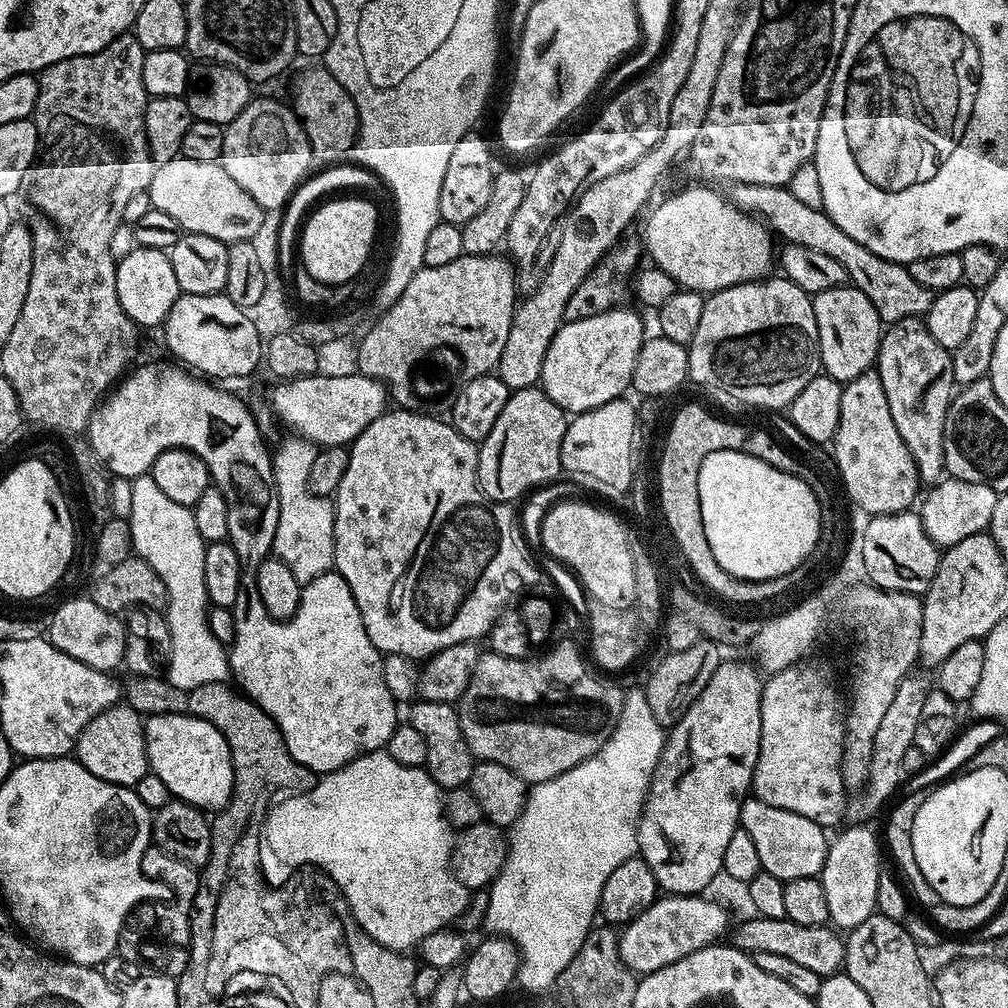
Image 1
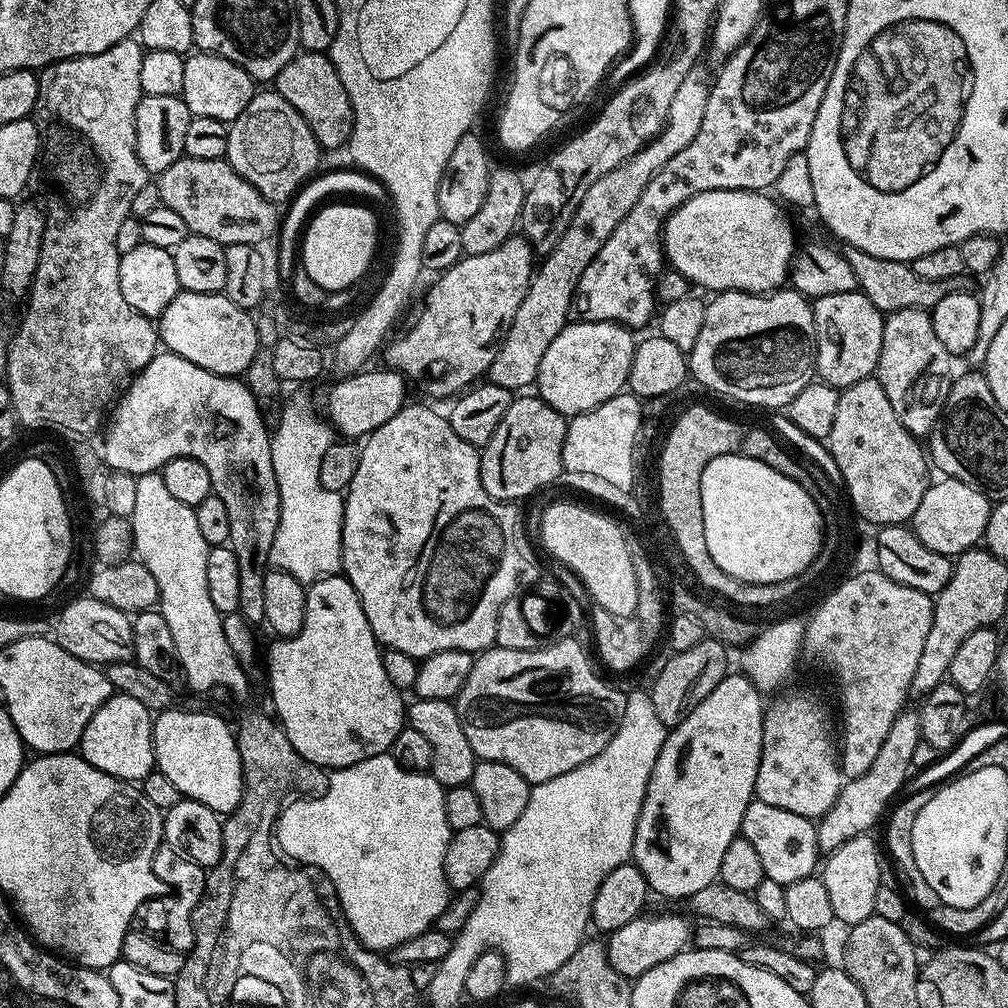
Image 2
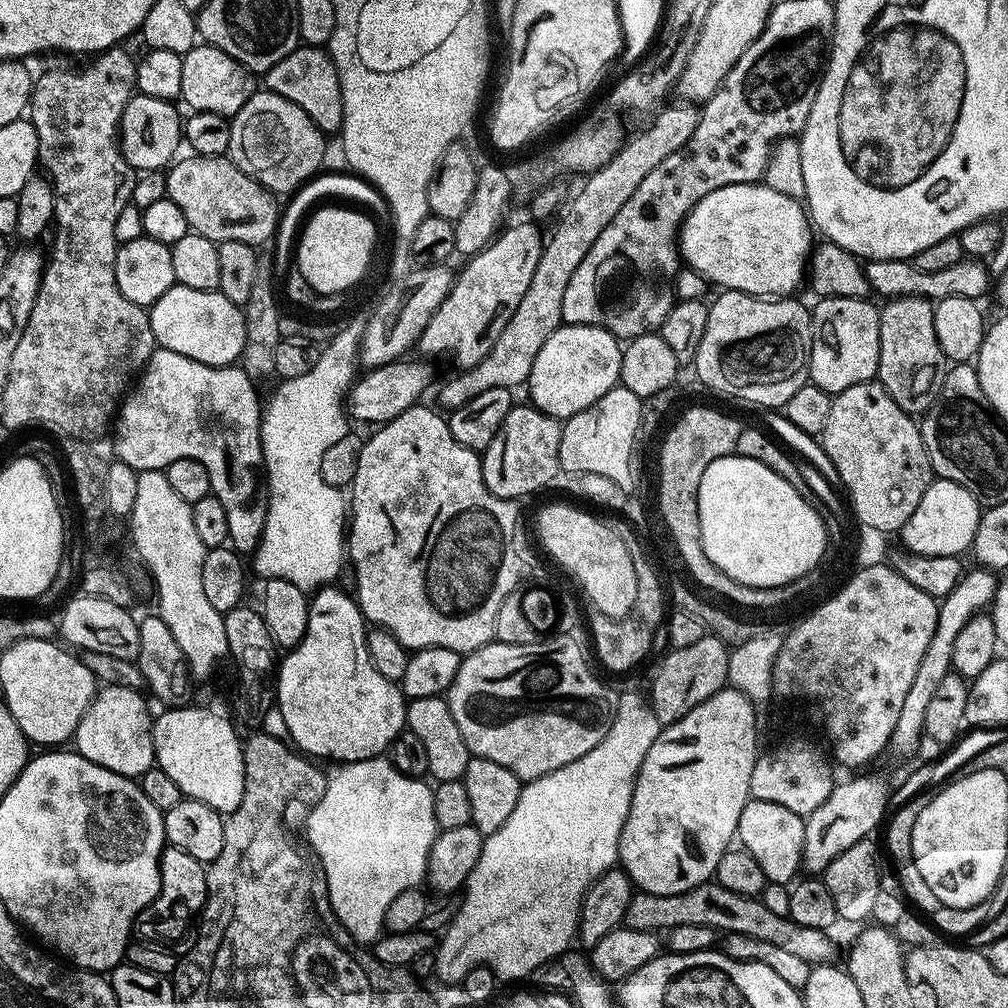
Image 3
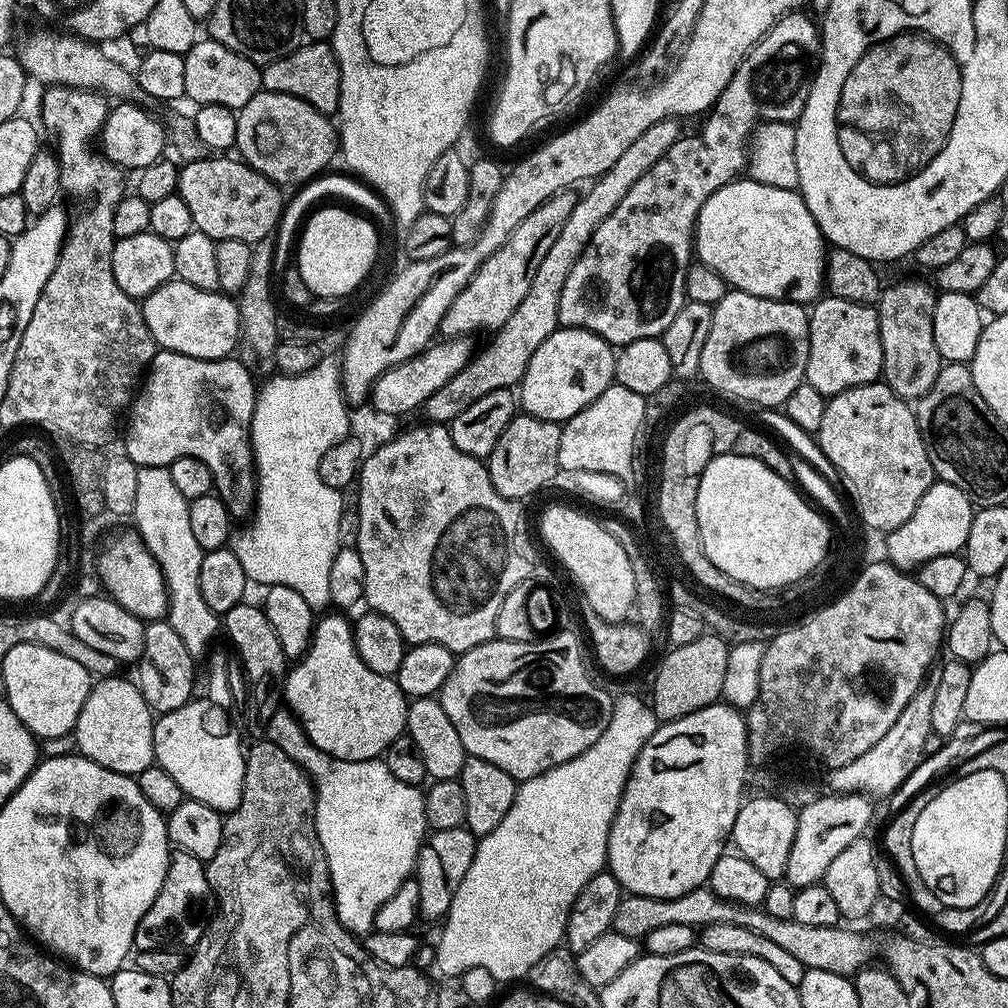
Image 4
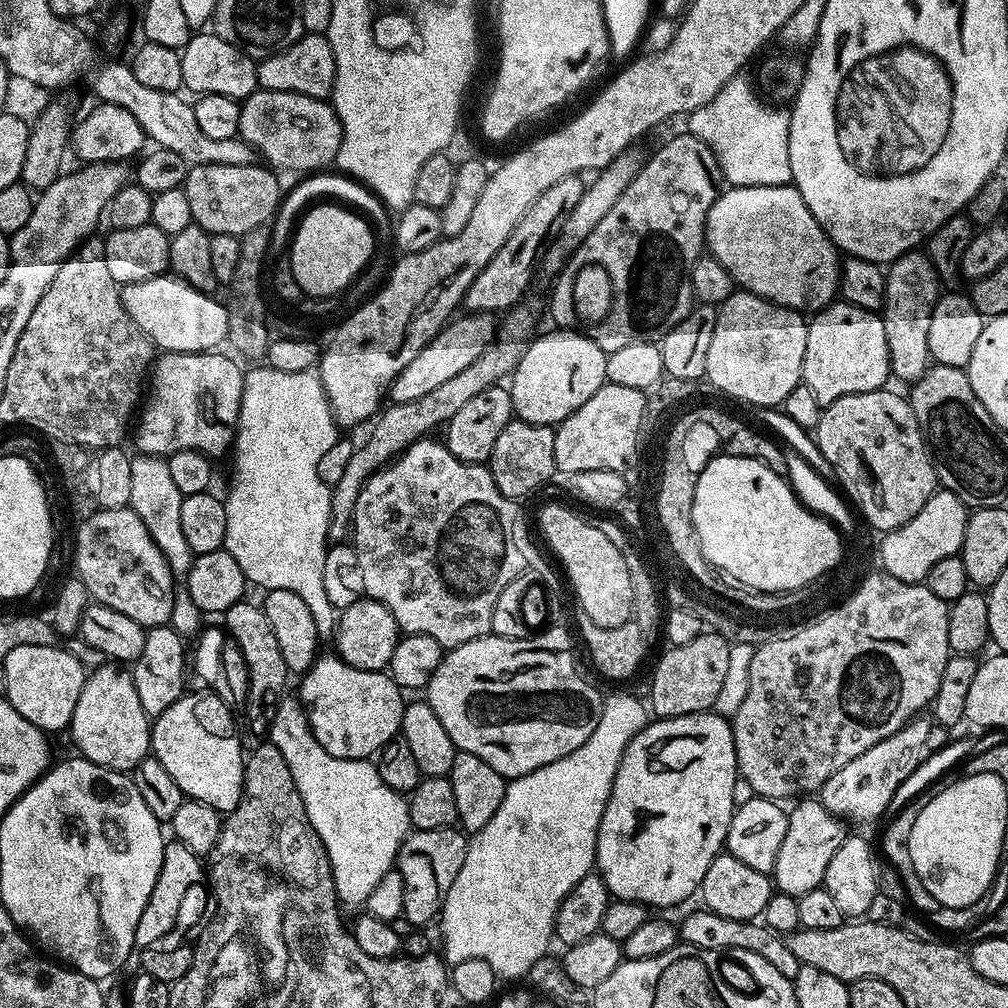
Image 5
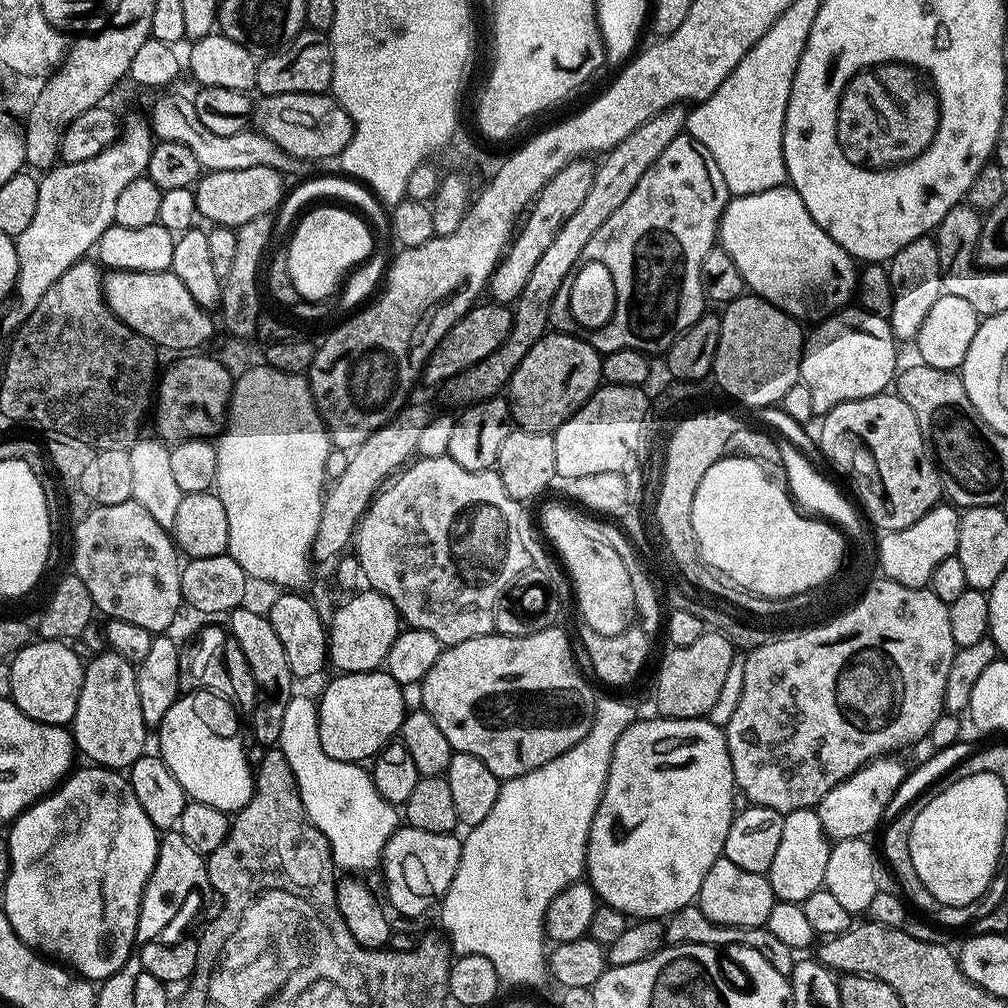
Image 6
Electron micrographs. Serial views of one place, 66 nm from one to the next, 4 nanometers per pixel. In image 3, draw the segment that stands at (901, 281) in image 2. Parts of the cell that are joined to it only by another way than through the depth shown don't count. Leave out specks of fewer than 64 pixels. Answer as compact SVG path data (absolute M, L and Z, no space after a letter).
M897 258L894 260L870 260L864 264L864 273L868 279L868 287L873 293L895 298L897 296L921 296L930 301L942 298L970 298L979 301L980 295L990 288L988 265L983 260L965 258L954 262L954 266L946 266L946 270L918 270L911 259Z

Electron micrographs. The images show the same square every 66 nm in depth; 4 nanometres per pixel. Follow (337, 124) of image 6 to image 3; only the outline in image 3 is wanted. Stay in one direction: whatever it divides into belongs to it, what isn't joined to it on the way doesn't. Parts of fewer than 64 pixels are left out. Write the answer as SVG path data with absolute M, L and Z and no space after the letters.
M258 90L246 102L246 106L242 106L242 110L238 110L238 114L231 117L230 123L232 129L227 155L238 166L238 170L254 178L269 192L273 194L295 193L321 171L319 168L324 160L325 133L321 132L320 127L308 117L306 110L294 106L294 102L267 90Z

